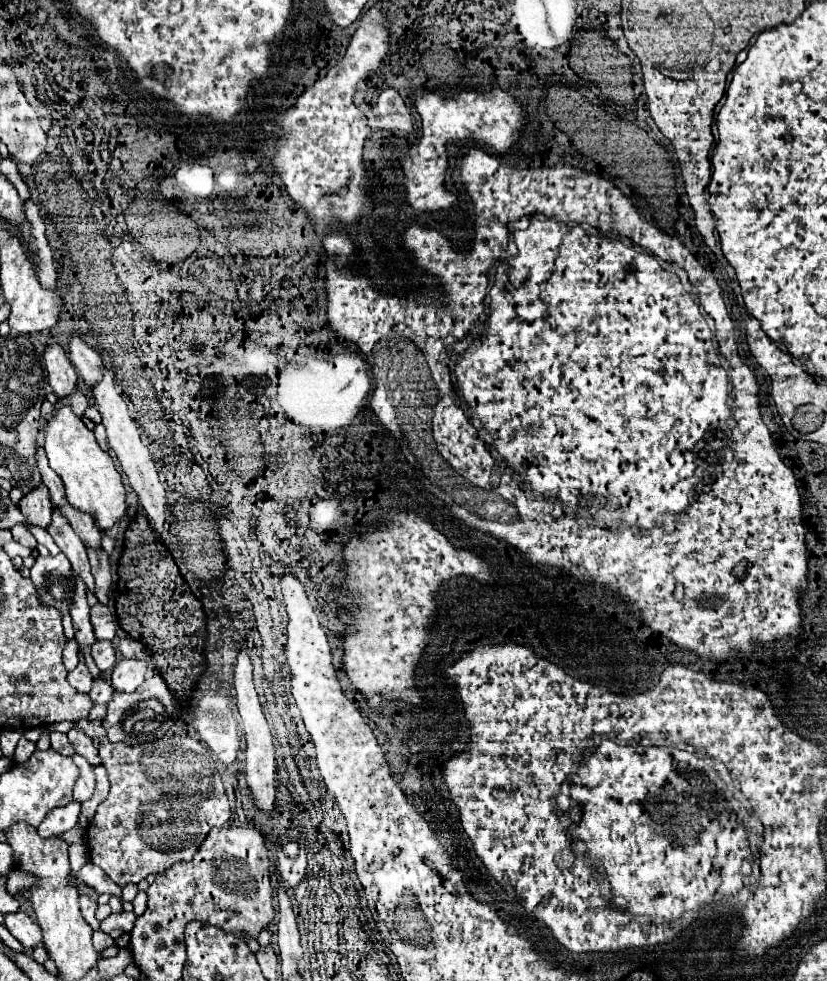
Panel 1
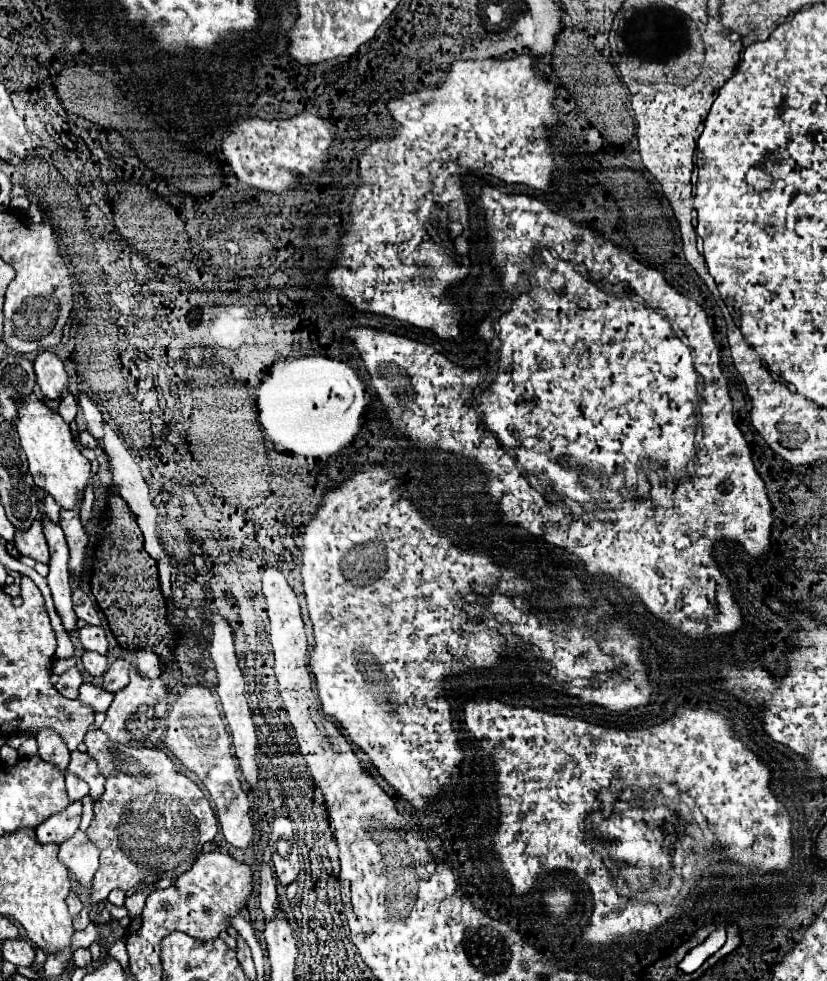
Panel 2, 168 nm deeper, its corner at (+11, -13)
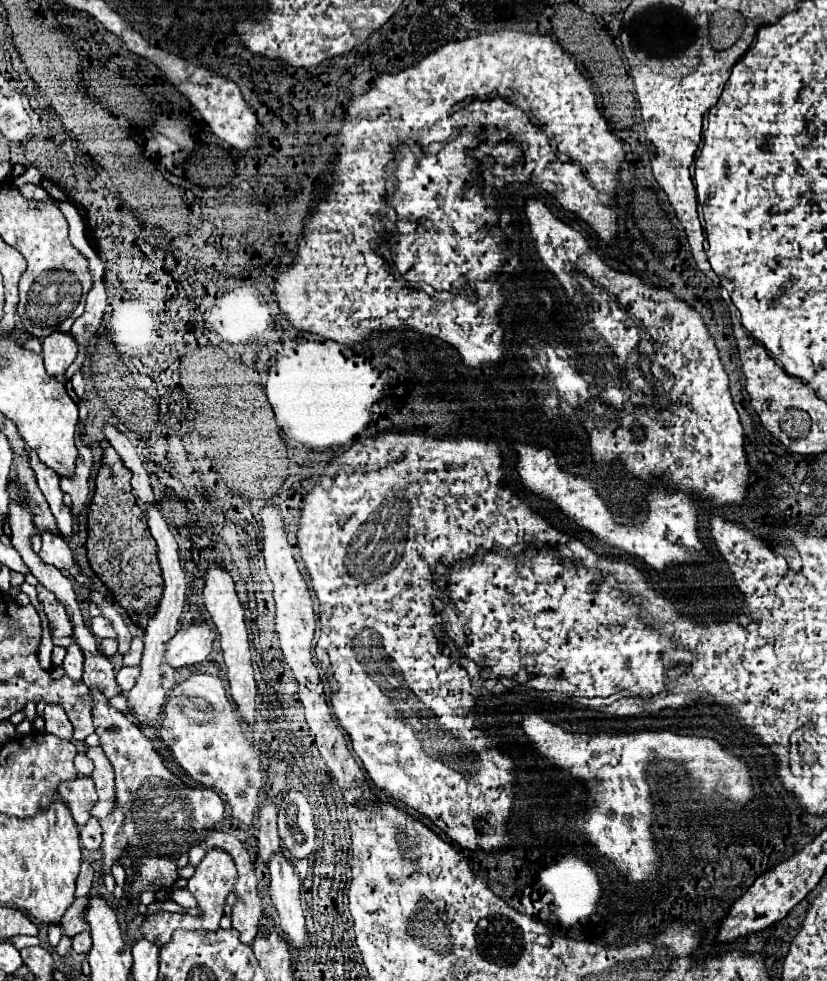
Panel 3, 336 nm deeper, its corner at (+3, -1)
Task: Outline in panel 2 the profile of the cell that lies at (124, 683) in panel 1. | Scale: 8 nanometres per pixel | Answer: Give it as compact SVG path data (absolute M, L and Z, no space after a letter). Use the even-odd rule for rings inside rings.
M116 660L110 668L108 668L108 672L104 674L104 678L102 678L102 688L106 690L106 692L118 692L118 690L122 690L122 688L126 688L126 684L128 684L128 674L130 674L130 662L128 660Z

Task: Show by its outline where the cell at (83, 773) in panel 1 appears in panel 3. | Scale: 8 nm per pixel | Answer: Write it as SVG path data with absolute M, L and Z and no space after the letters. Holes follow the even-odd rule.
M80 752L80 754L76 756L74 764L76 764L76 768L78 768L78 774L80 774L80 776L90 776L90 774L92 774L92 770L94 770L92 760L90 760L90 758L86 758L86 756L84 756L84 752Z

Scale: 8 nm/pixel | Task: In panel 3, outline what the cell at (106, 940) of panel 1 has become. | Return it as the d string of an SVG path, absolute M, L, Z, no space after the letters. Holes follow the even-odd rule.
M84 930L84 932L80 932L80 934L76 934L74 938L72 938L72 948L76 950L76 952L88 952L90 950L90 944L92 944L92 940L90 940L90 934L88 934L88 930Z

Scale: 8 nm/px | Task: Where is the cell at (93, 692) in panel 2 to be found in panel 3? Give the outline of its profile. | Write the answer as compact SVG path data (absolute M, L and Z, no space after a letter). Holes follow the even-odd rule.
M124 666L116 674L116 680L118 680L118 686L122 688L122 694L128 694L134 688L138 676L140 676L140 666Z

